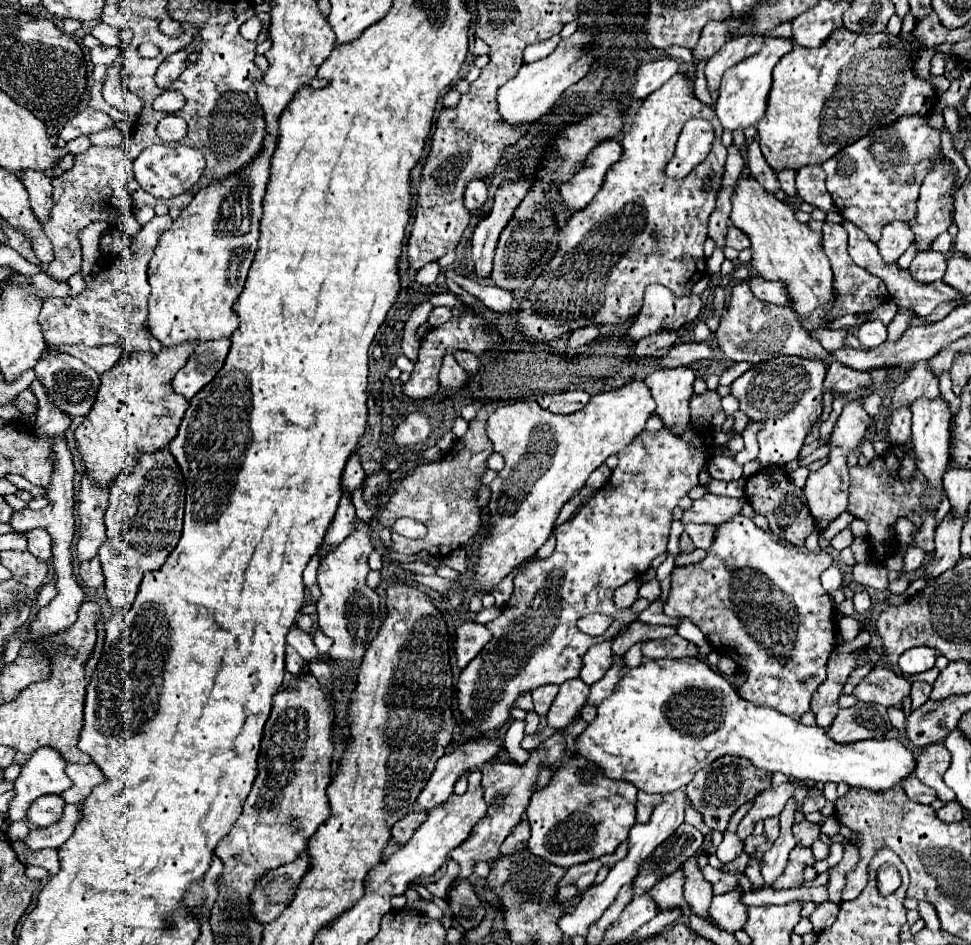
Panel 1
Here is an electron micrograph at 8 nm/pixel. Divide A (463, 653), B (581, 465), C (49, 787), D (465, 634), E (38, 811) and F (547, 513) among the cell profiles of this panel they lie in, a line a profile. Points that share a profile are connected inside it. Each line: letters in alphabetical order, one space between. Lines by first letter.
A D
B F
C
E

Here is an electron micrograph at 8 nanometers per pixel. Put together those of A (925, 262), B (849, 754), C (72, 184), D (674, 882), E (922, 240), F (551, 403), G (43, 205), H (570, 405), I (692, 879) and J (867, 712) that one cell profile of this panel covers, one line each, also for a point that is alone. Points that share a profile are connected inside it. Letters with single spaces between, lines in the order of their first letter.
A
B
C
D
E
F H
G
I
J

